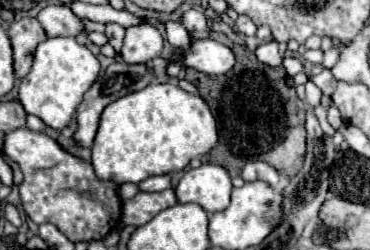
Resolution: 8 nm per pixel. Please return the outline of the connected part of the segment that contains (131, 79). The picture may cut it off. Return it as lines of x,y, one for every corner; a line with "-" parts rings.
114,62
112,66
108,66
106,72
104,72
104,74
92,84
92,88
84,94
84,100
82,100
82,104
78,106
78,114
76,114
78,128
76,128
74,138
76,138
82,146
92,146
94,136
96,136
96,132
98,132
98,124
100,124
100,114
102,114
102,110
104,110
110,102
114,102
114,100
118,100
118,98
122,98
122,96
126,96
126,94
130,94
130,92
142,90
142,88
150,86
152,82
156,82
156,74
154,74
154,68
152,68
148,62
146,62
146,64

